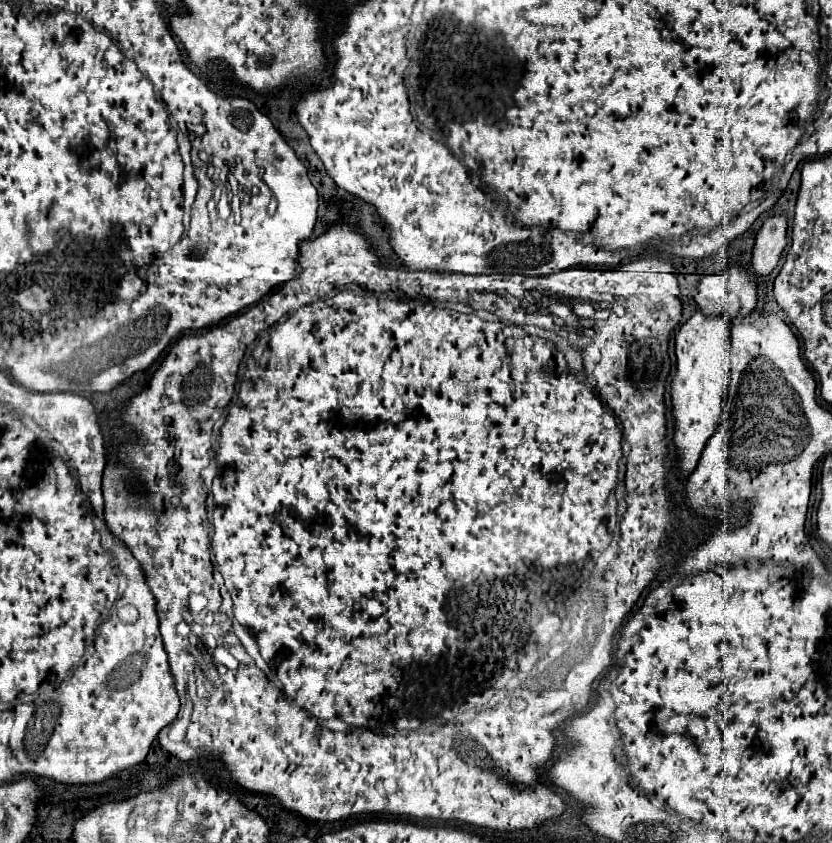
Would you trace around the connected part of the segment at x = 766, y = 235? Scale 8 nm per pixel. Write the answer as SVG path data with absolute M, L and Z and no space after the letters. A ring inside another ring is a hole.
M772 215L760 229L752 253L752 271L758 277L766 277L778 265L786 247L786 217Z

